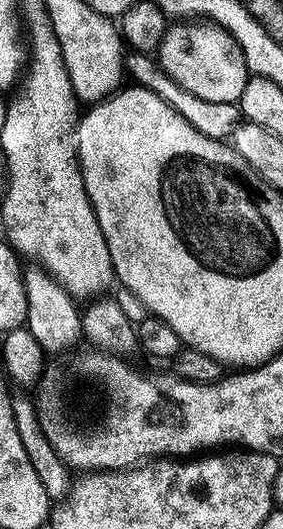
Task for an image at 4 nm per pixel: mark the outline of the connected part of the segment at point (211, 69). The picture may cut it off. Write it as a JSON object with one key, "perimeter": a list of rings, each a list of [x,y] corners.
{"perimeter":[[[177,21],[166,30],[155,52],[159,66],[187,93],[203,97],[203,101],[238,102],[249,80],[249,67],[245,64],[243,49],[225,31],[212,21]]]}

